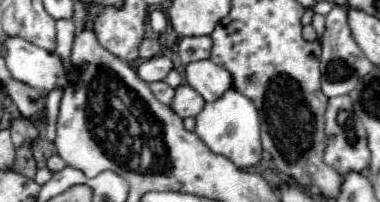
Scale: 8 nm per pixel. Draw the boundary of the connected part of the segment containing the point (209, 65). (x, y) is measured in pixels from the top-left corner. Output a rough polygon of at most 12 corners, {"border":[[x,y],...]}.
{"border":[[212,60],[186,66],[186,82],[206,100],[232,88],[232,74]]}

